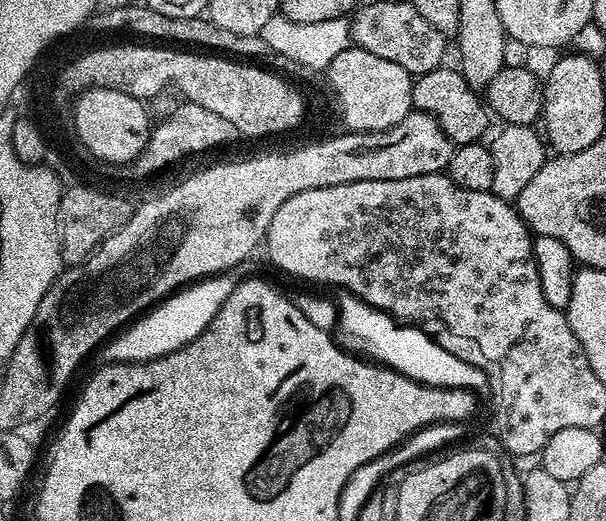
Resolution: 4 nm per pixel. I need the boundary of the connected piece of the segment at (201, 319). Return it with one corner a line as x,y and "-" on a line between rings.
230,269
222,274
192,284
193,311
186,313
185,328
182,331
177,327
173,327
172,321
169,320
173,315
172,309
162,306
157,309
162,309
162,311
154,310
152,313
142,314
132,325
126,326
120,333
114,334
100,348
99,355
105,358
104,362
106,364
146,363
148,359
158,359
161,355
186,347
192,339
201,336
206,327
209,326
210,321
215,317
215,313
219,313
223,301
227,301
227,297
231,297
231,293
236,289
239,282
237,273
236,270

